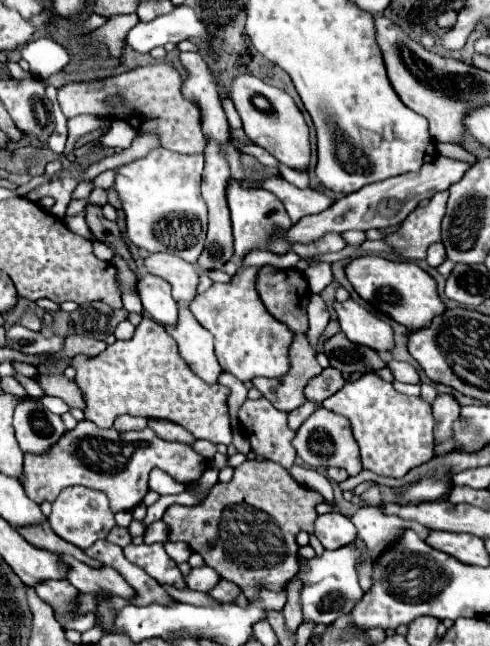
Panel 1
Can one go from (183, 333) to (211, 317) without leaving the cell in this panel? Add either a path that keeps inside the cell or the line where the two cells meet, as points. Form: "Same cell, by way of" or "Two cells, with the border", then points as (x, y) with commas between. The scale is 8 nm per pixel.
Two cells, with the border (188, 306), (194, 318), (208, 332), (212, 333), (216, 358), (223, 371)

